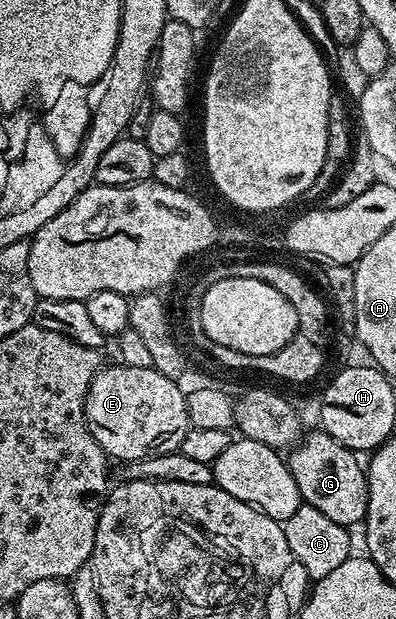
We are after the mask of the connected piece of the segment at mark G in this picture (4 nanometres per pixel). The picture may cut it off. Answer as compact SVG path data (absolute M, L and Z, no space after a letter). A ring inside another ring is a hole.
M321 431L307 432L288 453L292 479L296 479L296 487L300 487L303 502L328 515L332 523L347 527L361 526L368 511L368 483L366 469L363 462L362 465L358 462L358 457L355 450L344 447L332 439L332 435Z

